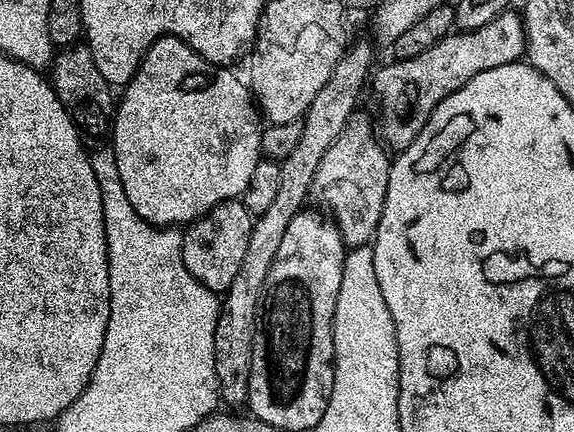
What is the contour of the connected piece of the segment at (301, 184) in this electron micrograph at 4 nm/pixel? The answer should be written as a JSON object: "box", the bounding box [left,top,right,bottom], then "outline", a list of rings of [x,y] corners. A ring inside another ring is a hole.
{"box":[214,40,373,406],"outline":[[[353,40],[348,46],[348,50],[338,59],[334,71],[330,71],[330,79],[326,79],[326,84],[318,90],[318,95],[314,95],[314,103],[304,112],[302,118],[302,136],[298,139],[294,151],[286,155],[286,159],[280,162],[282,180],[278,186],[276,198],[273,199],[269,209],[262,211],[252,222],[250,233],[250,244],[246,247],[246,256],[242,259],[242,267],[238,267],[238,275],[234,275],[234,283],[222,294],[220,303],[220,314],[218,315],[218,327],[214,327],[214,371],[216,372],[216,387],[220,390],[220,401],[225,406],[243,406],[248,399],[248,388],[250,387],[250,367],[252,366],[252,352],[258,332],[258,322],[262,317],[262,302],[264,299],[264,288],[266,287],[266,275],[270,275],[270,267],[274,263],[274,255],[278,255],[278,246],[282,243],[286,227],[294,215],[298,215],[305,208],[304,200],[309,200],[314,183],[314,174],[318,171],[318,163],[322,163],[322,155],[330,151],[330,145],[346,127],[346,123],[351,119],[353,113],[357,112],[360,96],[370,81],[370,74],[373,72],[371,40]]]}

